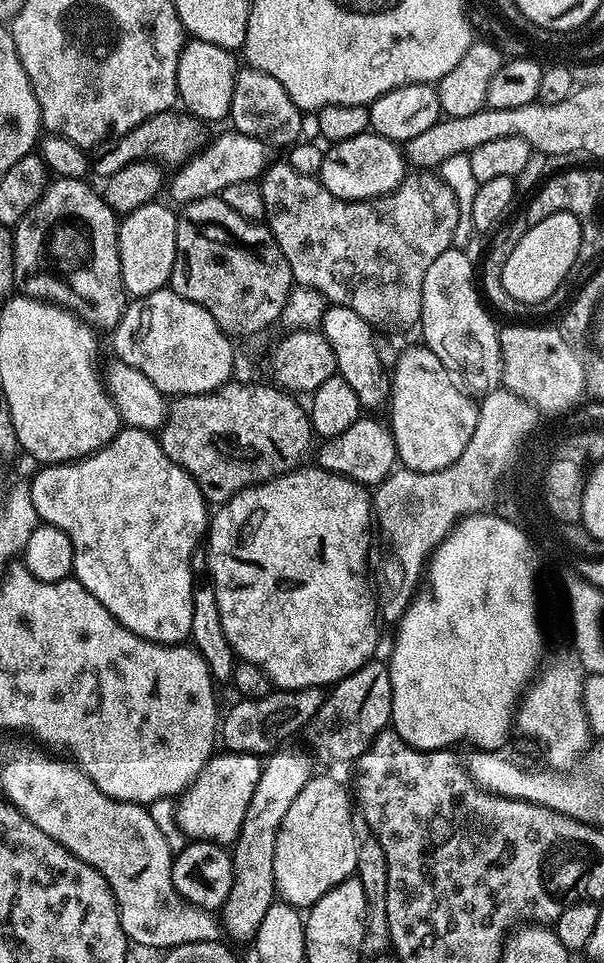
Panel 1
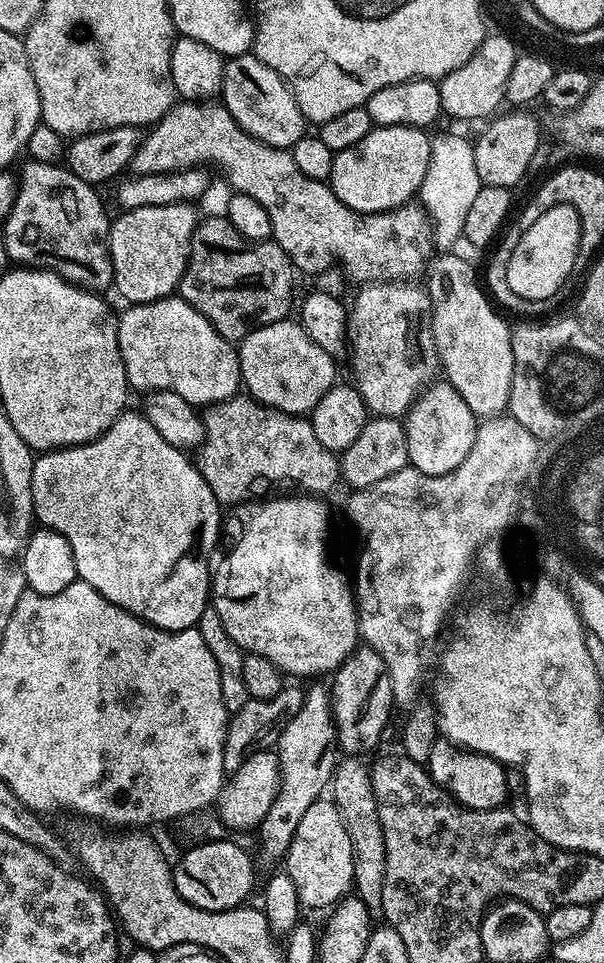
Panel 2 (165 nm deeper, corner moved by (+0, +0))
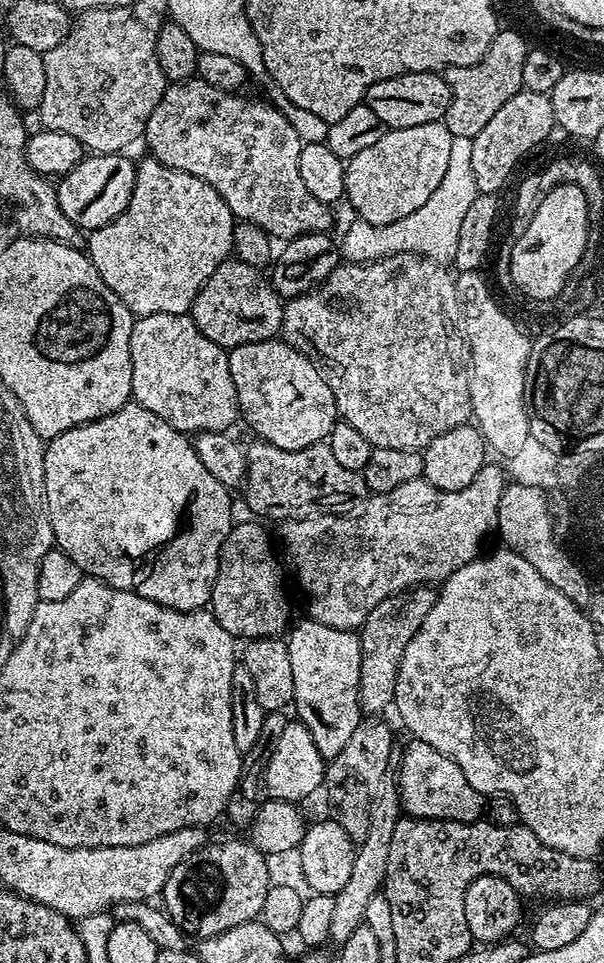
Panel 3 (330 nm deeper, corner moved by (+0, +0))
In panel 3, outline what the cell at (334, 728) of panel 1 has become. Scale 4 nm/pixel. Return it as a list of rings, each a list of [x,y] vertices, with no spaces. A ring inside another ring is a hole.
[[[417,586],[407,588],[404,592],[396,592],[390,598],[382,598],[374,610],[366,618],[366,622],[358,629],[360,645],[362,646],[362,670],[360,671],[361,713],[376,718],[393,707],[396,698],[396,679],[398,666],[402,662],[402,654],[406,646],[410,646],[410,638],[418,634],[426,614],[434,606],[438,592],[432,586]]]

